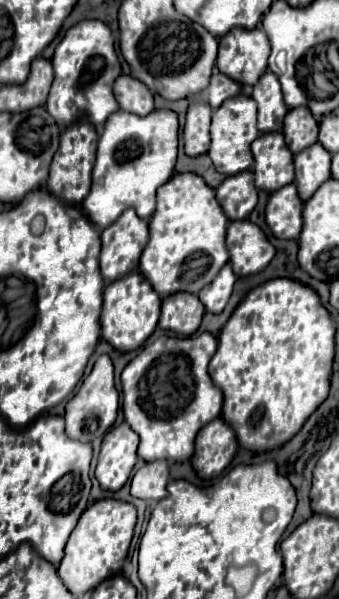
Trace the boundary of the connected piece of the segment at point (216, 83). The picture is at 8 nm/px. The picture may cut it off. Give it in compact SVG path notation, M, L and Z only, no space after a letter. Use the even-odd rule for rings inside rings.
M216 73L212 75L212 83L208 87L208 103L212 109L218 109L226 99L240 95L240 85L230 77Z

